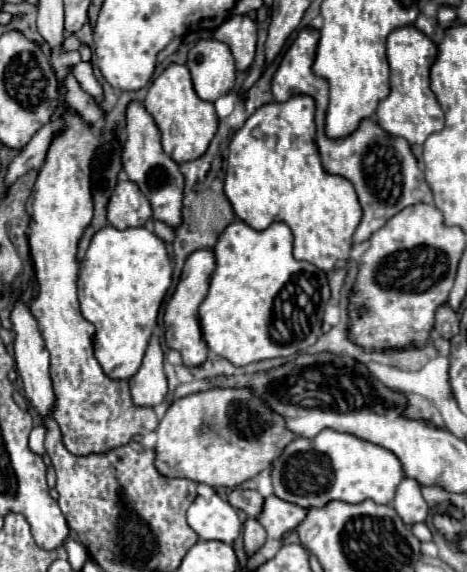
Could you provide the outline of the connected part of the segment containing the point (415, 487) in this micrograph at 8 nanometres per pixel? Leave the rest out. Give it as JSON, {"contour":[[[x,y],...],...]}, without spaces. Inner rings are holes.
{"contour":[[[403,478],[403,482],[397,486],[393,508],[401,516],[405,524],[417,524],[425,522],[427,518],[427,502],[421,496],[421,486],[413,478]]]}

